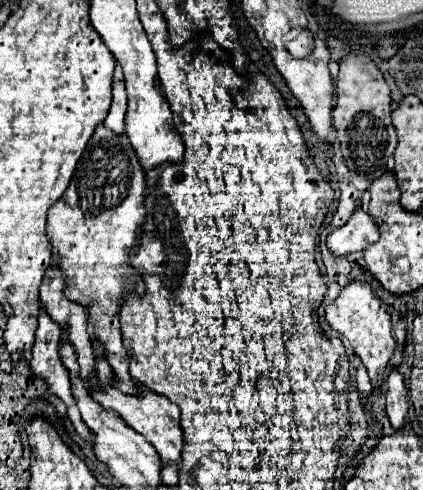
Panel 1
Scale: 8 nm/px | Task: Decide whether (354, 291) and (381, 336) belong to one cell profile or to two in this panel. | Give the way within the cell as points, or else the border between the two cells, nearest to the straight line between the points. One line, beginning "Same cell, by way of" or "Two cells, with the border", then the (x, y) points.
Same cell, by way of (368, 314)

